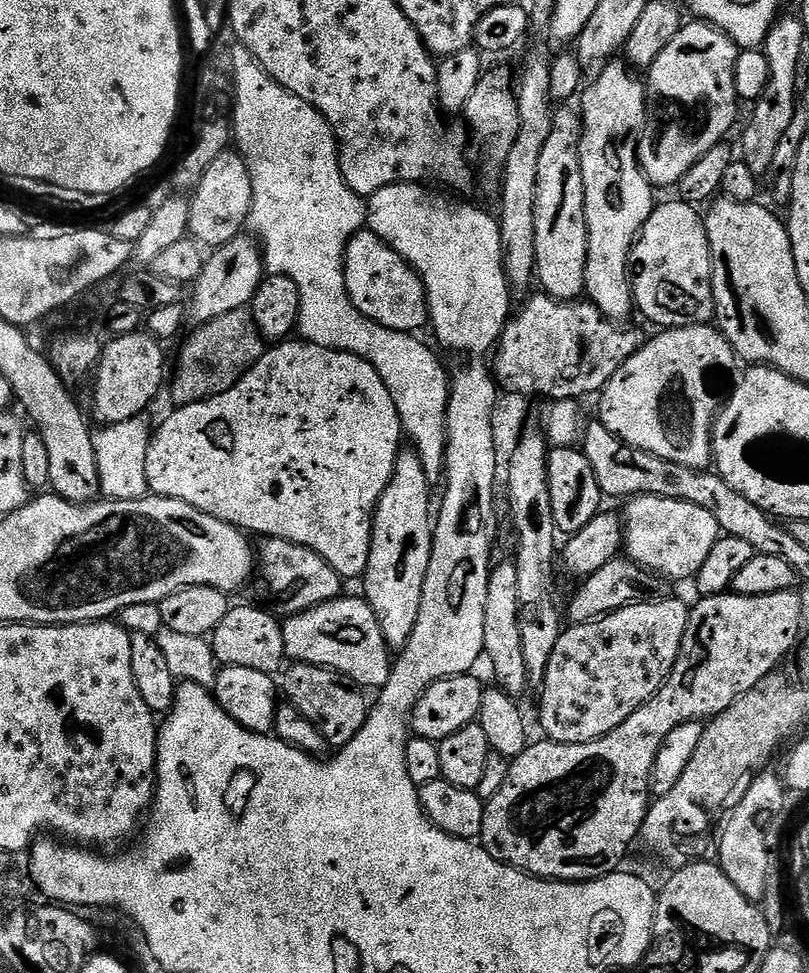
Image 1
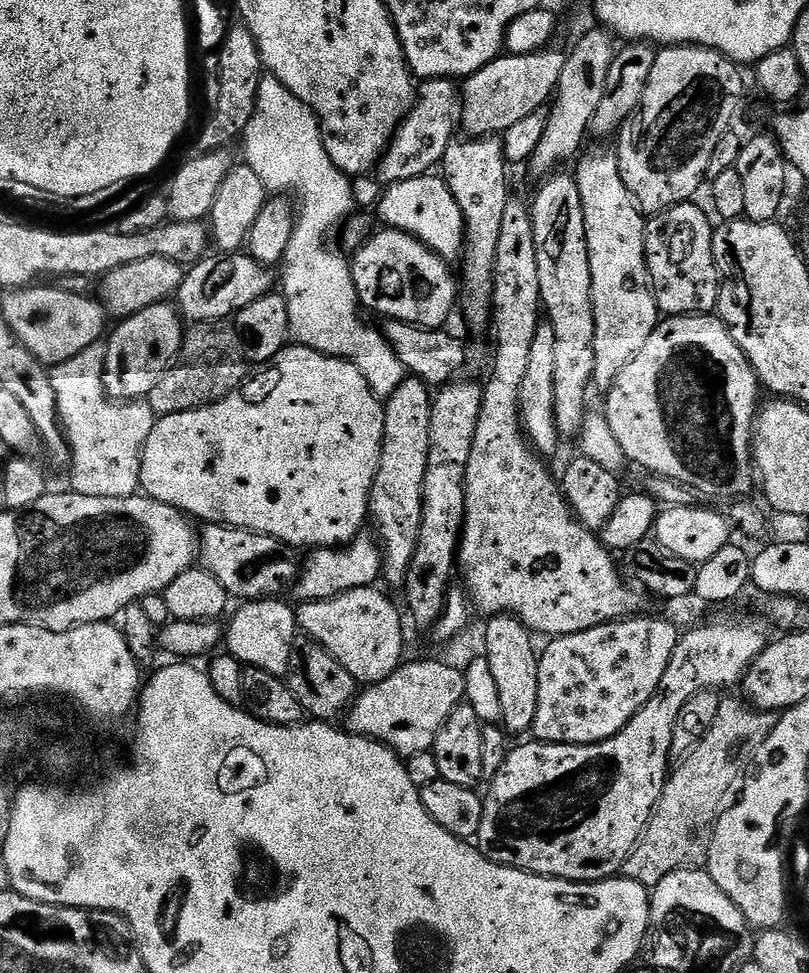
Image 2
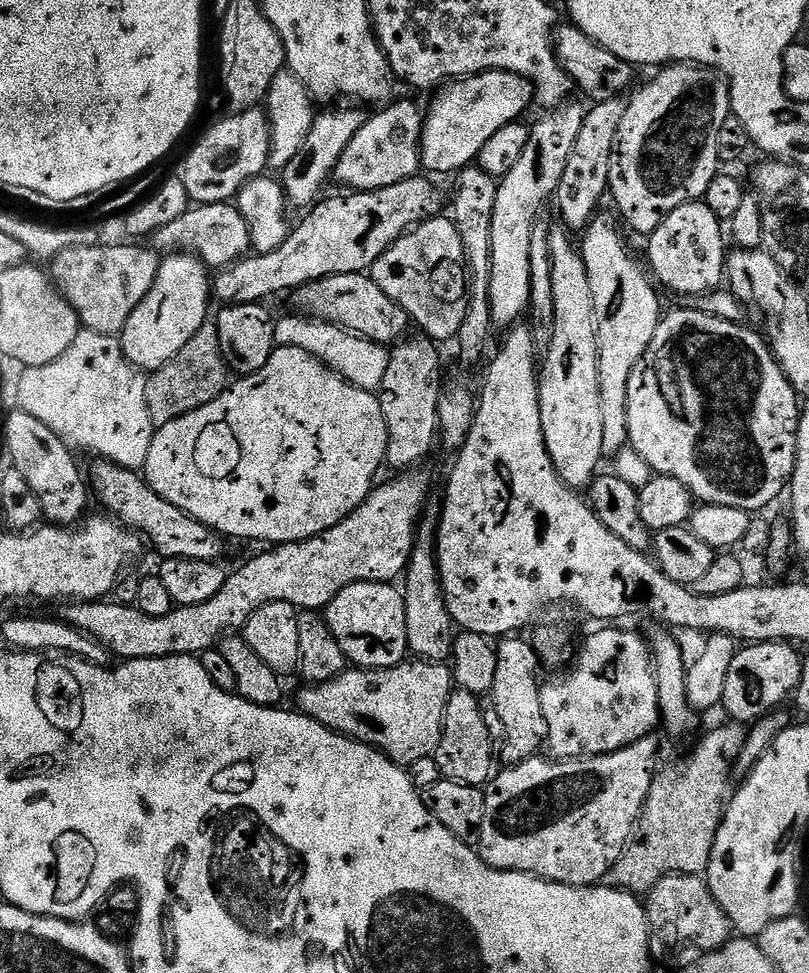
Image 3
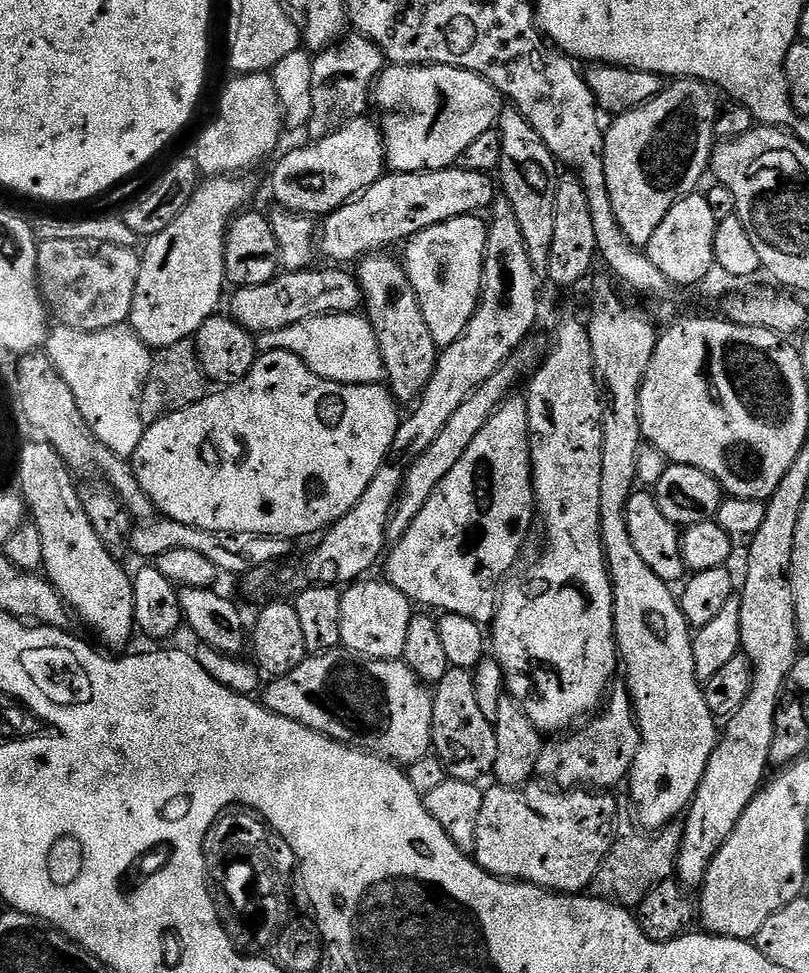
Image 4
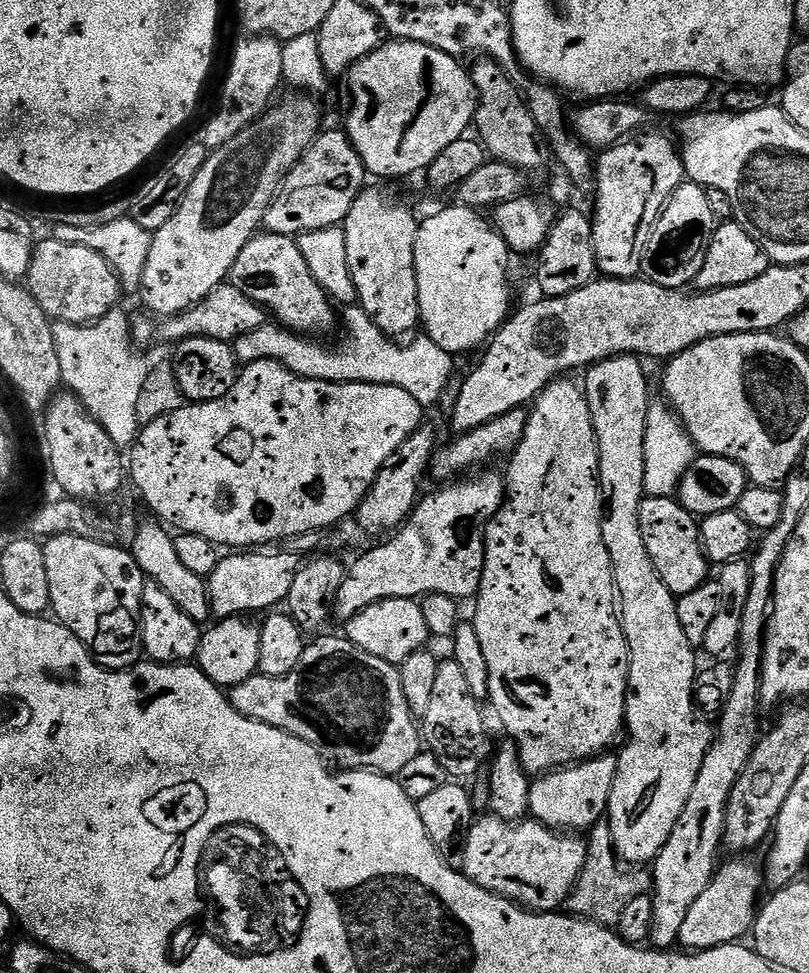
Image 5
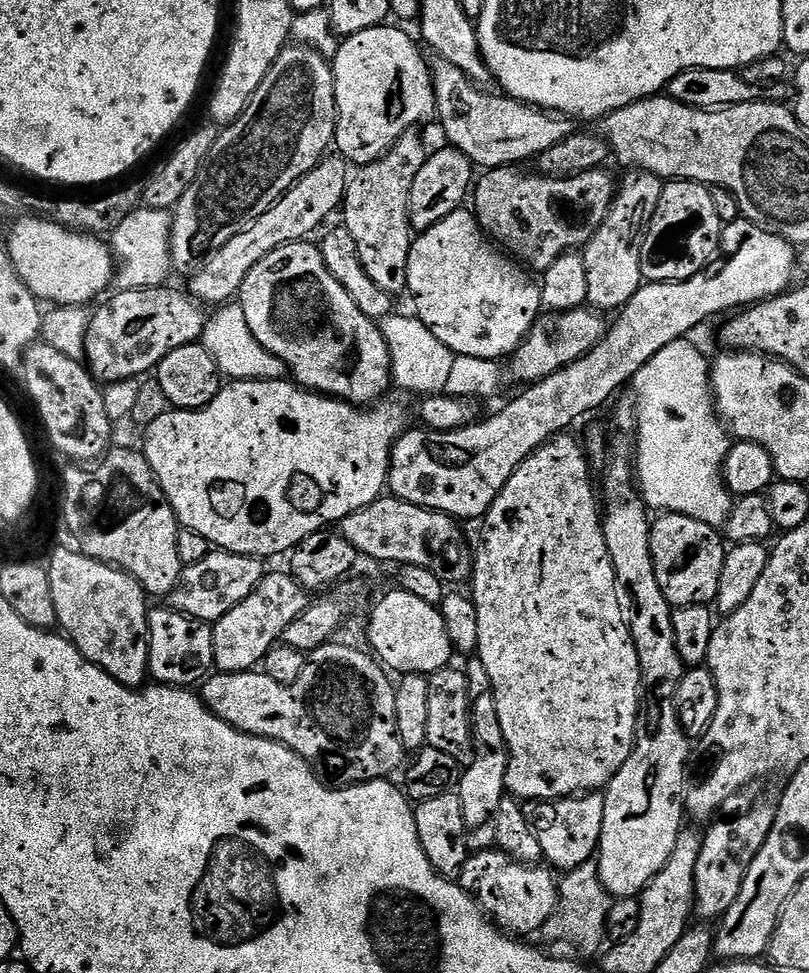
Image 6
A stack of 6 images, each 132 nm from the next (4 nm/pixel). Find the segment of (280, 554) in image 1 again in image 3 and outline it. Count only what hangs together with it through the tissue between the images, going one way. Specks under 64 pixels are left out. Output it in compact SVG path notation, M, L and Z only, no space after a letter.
M97 459L95 463L92 476L90 472L91 495L100 499L101 506L105 508L101 509L105 513L111 514L125 528L143 537L147 543L149 540L156 547L157 557L165 560L190 558L198 562L220 562L225 559L225 537L210 526L198 522L190 514L178 510L174 502L166 502L166 498L159 496L139 471L111 464L109 460Z

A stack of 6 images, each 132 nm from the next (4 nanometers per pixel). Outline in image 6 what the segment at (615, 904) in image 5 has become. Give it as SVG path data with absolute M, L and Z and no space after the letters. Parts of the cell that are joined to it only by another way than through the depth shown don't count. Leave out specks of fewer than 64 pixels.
M590 859L582 866L563 873L558 887L560 897L554 906L554 914L550 914L550 918L541 926L539 935L545 936L552 944L560 944L563 940L568 944L577 944L578 947L584 948L588 956L594 955L596 951L599 953L606 944L606 918L613 902L606 886L602 886L599 863Z

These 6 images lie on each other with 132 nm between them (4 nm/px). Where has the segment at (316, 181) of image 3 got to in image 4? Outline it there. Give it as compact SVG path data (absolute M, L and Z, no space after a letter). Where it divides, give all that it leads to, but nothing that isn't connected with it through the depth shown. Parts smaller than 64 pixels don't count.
M348 34L331 48L315 53L312 62L312 116L306 125L309 141L321 140L365 115L374 100L374 85L384 71L382 50L365 36Z

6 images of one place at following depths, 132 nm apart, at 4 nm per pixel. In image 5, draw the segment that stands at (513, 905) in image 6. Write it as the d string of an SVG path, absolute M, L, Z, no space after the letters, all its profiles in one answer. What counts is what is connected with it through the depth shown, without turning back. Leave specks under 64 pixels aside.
M484 815L481 820L479 817L468 831L462 865L464 875L474 881L479 888L505 896L507 900L513 900L515 904L537 914L563 909L584 869L584 863L588 857L587 843L576 834L557 834L553 829L541 824L539 820L525 818L515 824L507 824L505 820L500 820L497 816Z

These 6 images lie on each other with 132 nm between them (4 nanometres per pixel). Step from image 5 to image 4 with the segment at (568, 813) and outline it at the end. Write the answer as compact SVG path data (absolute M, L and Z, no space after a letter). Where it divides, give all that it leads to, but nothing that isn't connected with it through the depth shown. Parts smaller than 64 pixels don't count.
M627 687L615 688L607 693L602 710L591 719L563 738L553 739L556 740L553 744L545 743L541 747L536 763L536 776L541 781L551 782L560 790L576 790L581 786L592 790L612 790L619 780L620 783L627 781L638 754L640 728L636 725L636 713L632 711L632 698Z

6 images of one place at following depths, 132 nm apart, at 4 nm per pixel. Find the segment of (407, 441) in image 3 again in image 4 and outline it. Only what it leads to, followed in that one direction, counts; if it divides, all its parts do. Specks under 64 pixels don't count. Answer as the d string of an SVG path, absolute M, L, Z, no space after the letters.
M373 254L359 261L358 279L364 291L362 308L378 338L387 387L401 405L411 405L420 399L434 374L438 347L426 326L422 306L410 286L403 263L388 255L392 254Z

